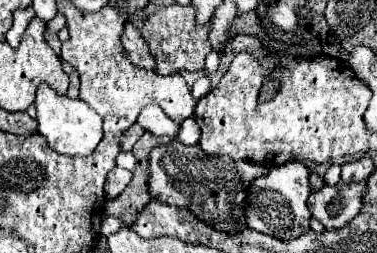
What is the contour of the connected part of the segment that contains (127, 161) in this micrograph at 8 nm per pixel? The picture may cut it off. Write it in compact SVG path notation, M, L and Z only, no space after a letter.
M121 151L116 158L116 166L133 171L136 165L136 159L132 152Z

